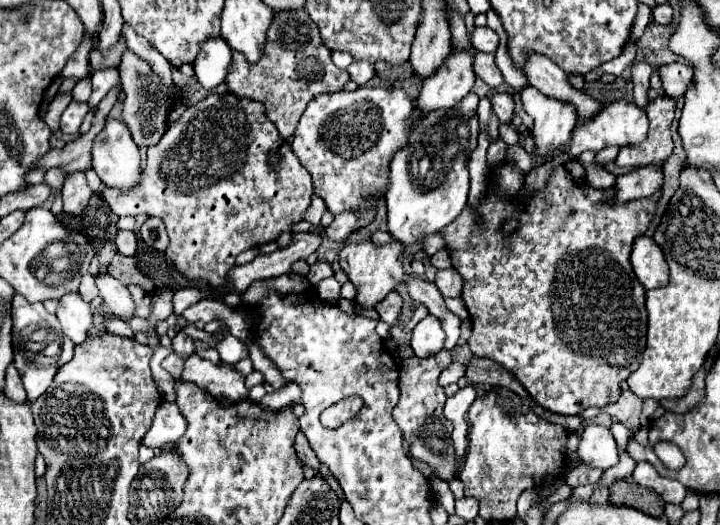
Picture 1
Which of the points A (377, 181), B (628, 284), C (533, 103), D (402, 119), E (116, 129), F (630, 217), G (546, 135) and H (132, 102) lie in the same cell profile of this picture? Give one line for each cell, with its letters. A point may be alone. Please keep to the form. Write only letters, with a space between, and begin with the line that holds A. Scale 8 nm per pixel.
A D
B F
C G
E
H

